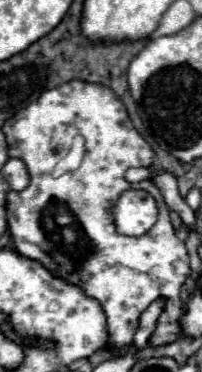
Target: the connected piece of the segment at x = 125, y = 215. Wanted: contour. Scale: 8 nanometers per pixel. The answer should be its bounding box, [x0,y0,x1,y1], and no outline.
[112,190,158,236]

